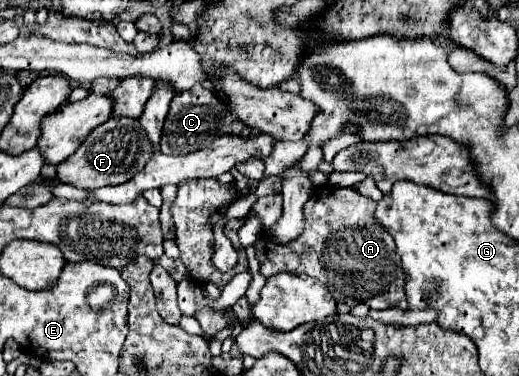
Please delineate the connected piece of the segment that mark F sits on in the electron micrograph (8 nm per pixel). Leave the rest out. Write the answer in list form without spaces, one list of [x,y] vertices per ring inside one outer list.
[[[127,116],[109,118],[101,126],[93,128],[93,132],[89,132],[85,142],[75,150],[75,154],[71,154],[65,162],[57,164],[57,176],[61,182],[85,190],[115,186],[133,178],[137,170],[143,170],[151,154],[153,154],[153,146],[147,140],[147,134],[141,128],[139,120]]]

